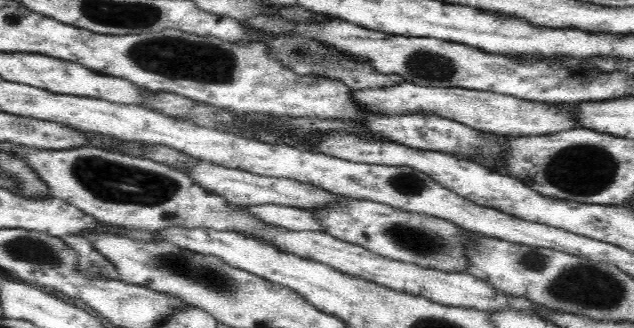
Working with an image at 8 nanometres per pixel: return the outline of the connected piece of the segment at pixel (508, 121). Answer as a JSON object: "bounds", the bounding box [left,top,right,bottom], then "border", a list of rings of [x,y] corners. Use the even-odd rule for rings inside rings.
{"bounds":[352,82,580,137],"border":[[[403,82],[401,85],[394,85],[388,88],[369,88],[361,91],[352,91],[352,98],[361,107],[382,111],[387,115],[434,113],[479,131],[490,131],[491,133],[496,133],[496,135],[510,137],[553,135],[580,127],[580,121],[576,121],[576,107],[578,104],[529,101],[501,93],[475,91],[462,87],[442,88]]]}

